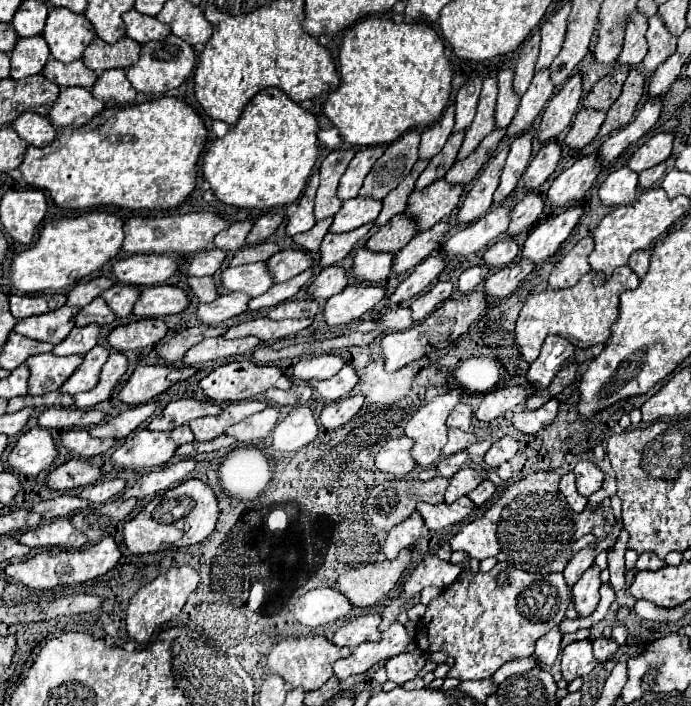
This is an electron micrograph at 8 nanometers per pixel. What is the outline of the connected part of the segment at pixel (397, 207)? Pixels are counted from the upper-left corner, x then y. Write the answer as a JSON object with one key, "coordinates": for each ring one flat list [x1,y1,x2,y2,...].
{"coordinates":[[418,160,418,162,414,164,414,170,404,178,404,182,402,182,398,188,394,188,394,190,384,198,384,208,382,208,380,216,376,218,376,226,384,226,392,216,402,214,402,212,406,210,406,206,408,206,408,196,412,194,416,180,418,180,418,176,424,172,426,166,428,166,426,160]]}

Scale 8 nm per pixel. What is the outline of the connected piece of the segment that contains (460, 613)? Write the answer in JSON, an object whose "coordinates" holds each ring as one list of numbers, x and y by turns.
{"coordinates":[[468,560,460,562,462,574,454,584,444,588,438,598,434,598,426,606,424,618,416,626,416,644,422,652,446,652,454,658,454,666,450,668,450,678,460,680,480,680,490,678,502,664,534,654,534,644,540,636,544,636,550,628,558,626,564,620,566,608,572,602,570,586,566,584,564,576,558,574,530,574,508,566,506,562,498,562,490,572,472,574]]}

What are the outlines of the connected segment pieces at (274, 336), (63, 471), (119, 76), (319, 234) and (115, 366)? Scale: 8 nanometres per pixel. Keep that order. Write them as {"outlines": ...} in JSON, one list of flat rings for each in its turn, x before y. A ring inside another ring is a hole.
{"outlines":[[[256,318,238,326,228,328,224,338,242,338,242,336,258,336,264,342,268,340,282,340,288,336,298,334,300,330,308,328,314,322,314,318,304,318,304,320,280,320,274,322,270,318]],[[68,460,66,464,58,466,54,472,48,474,48,488,52,490,70,490,94,484,102,478,100,466,92,460]],[[122,68,102,72,98,76,98,82,90,90,96,98,106,102,108,106,122,106,130,104,136,98,134,86,128,82,126,72]],[[332,216,330,218,324,218,324,220,318,220,314,228,310,228,308,232,302,232,302,234,296,234,292,240,296,242,298,248,306,250,306,252,318,252,320,248,320,242,324,240,324,236,328,234,328,228,332,224]],[[120,352,110,354,110,362,106,362,106,366,104,366,98,386,94,386,94,390,90,390,90,392,76,394,74,396,74,400,76,400,74,406,76,408,92,408,92,406,108,400,114,386,122,380,126,370,128,370,128,358,124,354,120,354]]]}

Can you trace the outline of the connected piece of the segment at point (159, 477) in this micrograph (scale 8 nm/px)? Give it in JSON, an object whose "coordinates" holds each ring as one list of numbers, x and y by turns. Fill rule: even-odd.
{"coordinates":[[188,458,188,460,180,460,176,464,168,464,164,468,146,472,144,476,138,478,138,482,134,486,124,490,122,498,140,498,142,500,150,494,164,492,164,490,180,484,184,478,188,478,194,468,196,468,196,460]]}

